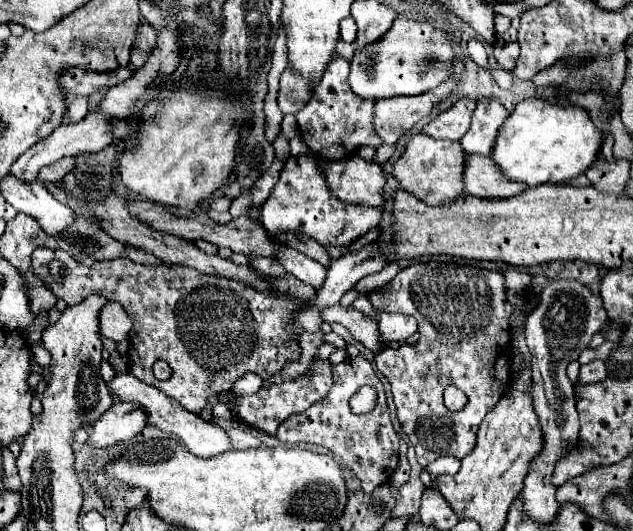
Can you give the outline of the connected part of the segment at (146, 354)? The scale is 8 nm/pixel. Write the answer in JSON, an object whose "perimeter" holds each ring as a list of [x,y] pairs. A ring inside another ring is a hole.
{"perimeter":[[[43,247],[33,251],[31,271],[67,305],[81,303],[89,295],[117,301],[133,323],[129,331],[129,371],[143,383],[177,399],[191,413],[201,413],[211,395],[231,391],[235,381],[245,373],[257,373],[267,379],[279,373],[287,363],[299,361],[301,349],[291,329],[295,309],[293,295],[315,295],[309,285],[291,275],[275,279],[275,287],[281,293],[289,291],[289,297],[267,297],[239,281],[203,275],[181,265],[147,267],[121,257],[87,267],[75,261],[67,251]],[[51,263],[61,263],[59,279],[51,275]],[[157,359],[169,363],[173,369],[171,379],[153,379],[151,365]]]}

